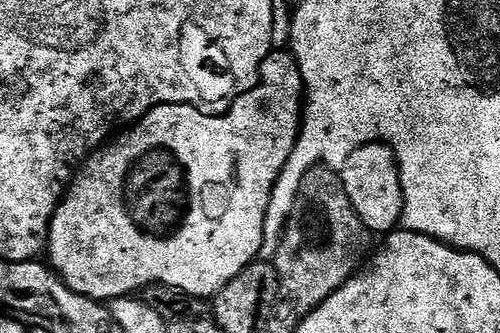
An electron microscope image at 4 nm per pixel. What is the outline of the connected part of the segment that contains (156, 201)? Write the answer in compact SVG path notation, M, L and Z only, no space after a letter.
M274 50L261 63L261 75L257 85L250 90L248 96L242 96L232 105L233 113L230 116L206 114L198 108L192 108L189 103L164 104L150 110L146 116L142 116L128 130L122 131L112 142L106 143L92 153L74 176L73 183L69 185L63 199L58 203L57 211L53 213L53 221L49 224L47 260L53 271L60 276L68 288L98 302L108 302L117 299L118 296L140 293L149 284L177 287L193 297L216 296L223 286L227 286L227 282L231 282L231 278L238 276L246 266L260 257L257 255L265 244L265 219L267 206L271 202L271 190L283 166L287 166L287 158L291 158L291 150L295 150L297 134L301 130L303 119L304 95L305 83L292 51Z

